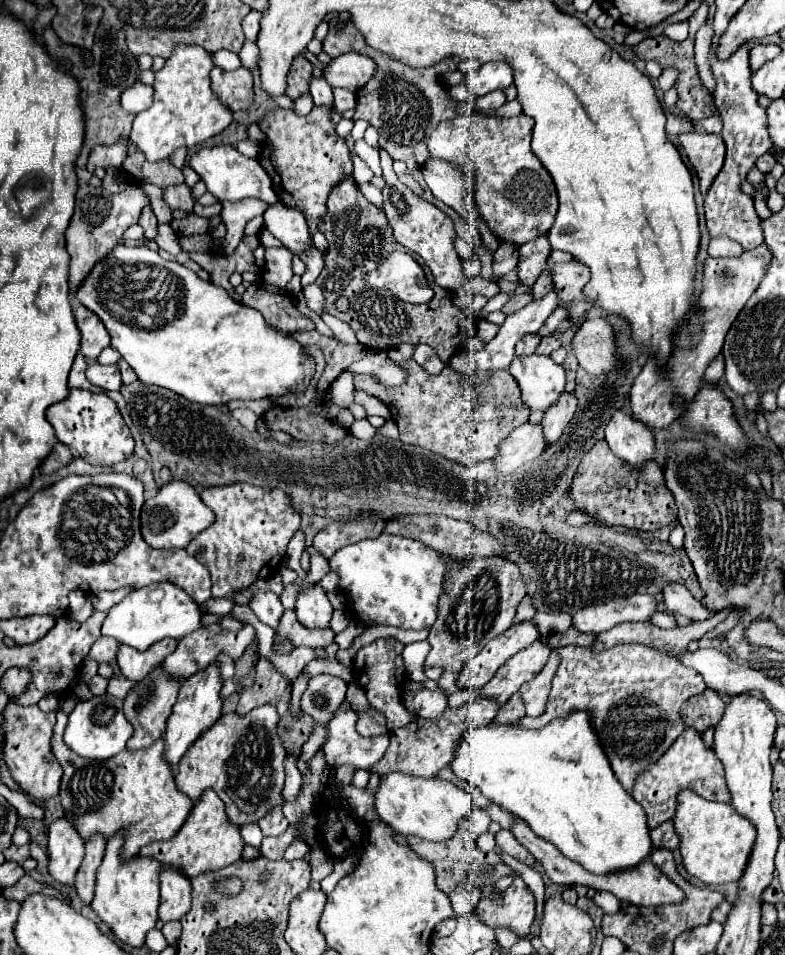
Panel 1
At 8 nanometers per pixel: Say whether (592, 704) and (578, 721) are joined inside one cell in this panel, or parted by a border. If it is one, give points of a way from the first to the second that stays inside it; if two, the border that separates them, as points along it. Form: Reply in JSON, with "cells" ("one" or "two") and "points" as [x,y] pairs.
{"cells":"two","points":[[525,729],[541,729],[559,718],[568,718],[573,713],[573,710],[585,711],[591,719],[591,724],[611,765]]}

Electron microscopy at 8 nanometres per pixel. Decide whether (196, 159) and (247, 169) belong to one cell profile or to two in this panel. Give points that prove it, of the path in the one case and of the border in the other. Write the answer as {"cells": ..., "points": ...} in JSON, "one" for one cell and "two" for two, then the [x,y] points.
{"cells":"one","points":[[236,172]]}

